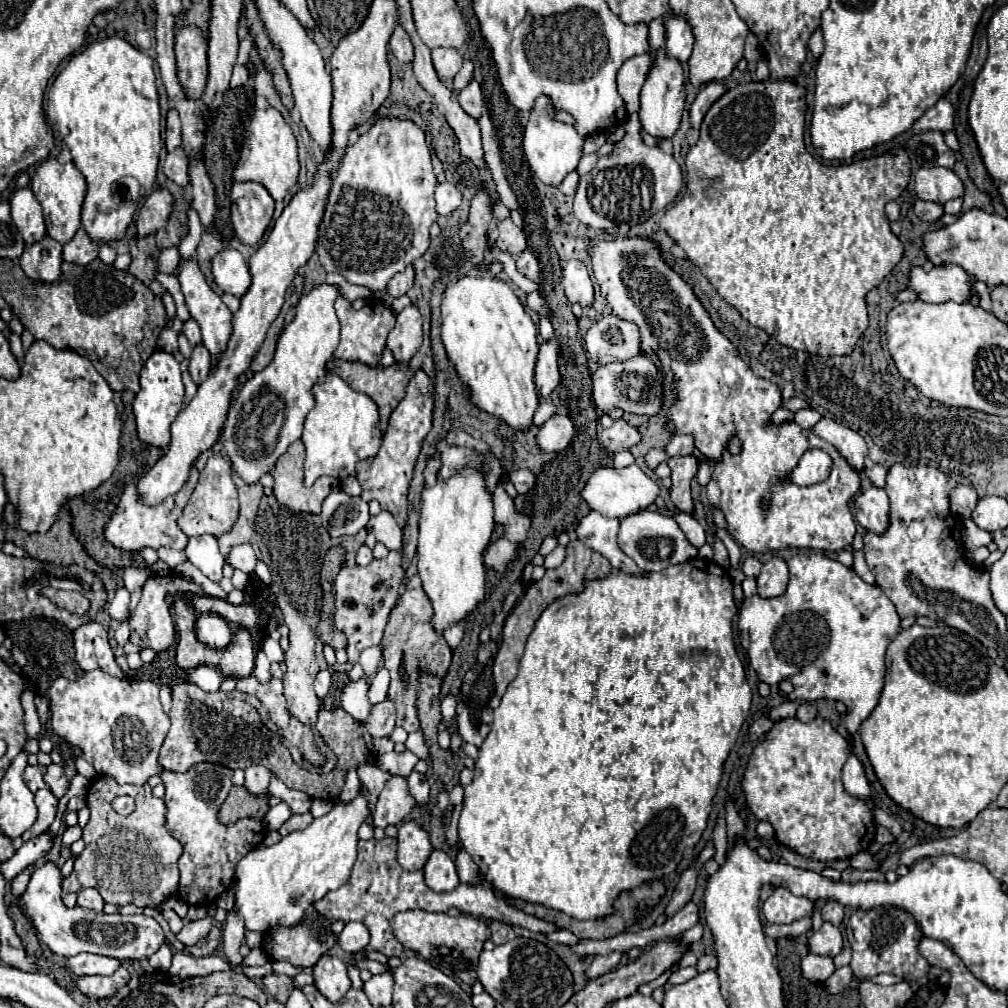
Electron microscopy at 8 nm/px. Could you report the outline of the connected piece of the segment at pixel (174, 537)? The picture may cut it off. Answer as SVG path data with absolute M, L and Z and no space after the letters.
M192 467L186 485L184 485L178 493L166 497L166 501L162 501L162 503L158 503L158 505L154 505L154 507L150 507L150 505L146 505L146 503L142 501L142 495L138 493L134 481L128 483L126 489L120 493L120 501L118 501L118 505L116 505L116 509L114 509L112 517L110 517L110 521L108 521L106 527L104 527L104 537L106 537L106 541L112 543L112 545L118 547L118 549L124 549L124 551L140 551L142 547L152 547L152 549L158 549L158 547L184 549L186 543L188 543L188 537L186 537L186 535L180 531L180 527L176 525L176 519L178 519L178 515L182 513L184 505L188 503L192 491L194 491L194 487L196 487L198 475L200 475L198 469Z

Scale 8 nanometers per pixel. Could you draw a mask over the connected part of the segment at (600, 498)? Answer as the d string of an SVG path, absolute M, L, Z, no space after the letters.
M628 465L622 469L616 467L596 467L590 475L590 479L586 481L584 489L582 489L582 499L588 503L588 507L592 511L602 513L604 517L616 517L622 519L626 515L638 513L640 509L644 509L646 505L654 503L654 499L658 497L660 487L654 479L650 479L638 465Z

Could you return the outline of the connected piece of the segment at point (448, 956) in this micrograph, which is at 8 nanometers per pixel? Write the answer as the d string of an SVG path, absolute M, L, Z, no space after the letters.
M410 909L404 913L398 913L392 921L392 931L396 939L404 945L404 949L412 949L418 955L422 955L426 961L434 961L432 965L440 969L442 973L460 979L466 985L474 985L478 981L476 977L476 965L478 955L482 951L482 945L486 939L490 939L490 929L482 919L460 915L450 917L446 913L430 913L422 909Z

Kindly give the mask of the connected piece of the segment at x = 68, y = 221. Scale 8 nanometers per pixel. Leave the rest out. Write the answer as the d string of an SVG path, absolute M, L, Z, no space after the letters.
M46 159L41 166L54 175L54 204L50 211L48 235L64 245L80 229L80 209L86 195L86 179L74 163Z

